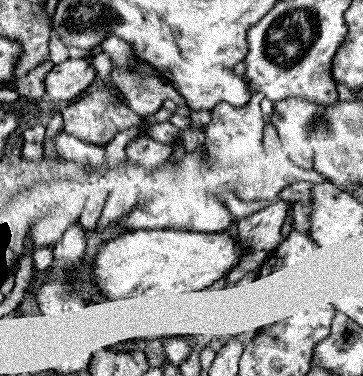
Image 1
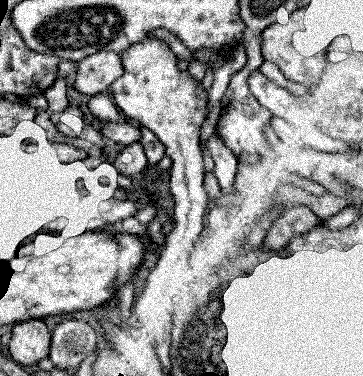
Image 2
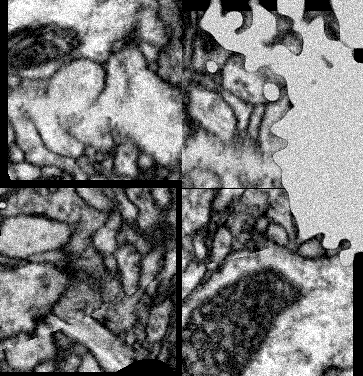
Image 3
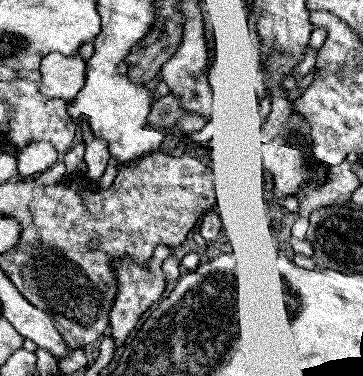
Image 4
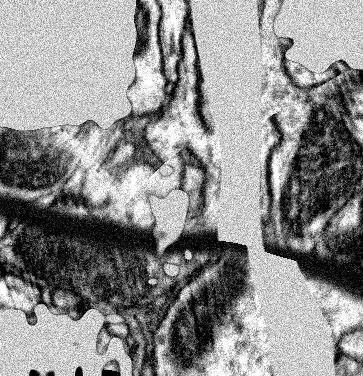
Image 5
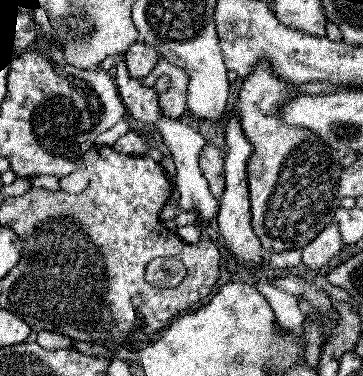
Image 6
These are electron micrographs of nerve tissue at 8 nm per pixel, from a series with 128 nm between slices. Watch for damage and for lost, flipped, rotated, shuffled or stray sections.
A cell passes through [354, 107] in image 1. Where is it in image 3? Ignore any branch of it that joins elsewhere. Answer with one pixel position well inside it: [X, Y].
[207, 109]

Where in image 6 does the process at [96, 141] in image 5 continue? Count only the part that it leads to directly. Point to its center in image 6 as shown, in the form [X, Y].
[174, 103]

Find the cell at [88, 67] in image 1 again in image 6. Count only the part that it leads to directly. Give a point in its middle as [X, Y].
[142, 58]

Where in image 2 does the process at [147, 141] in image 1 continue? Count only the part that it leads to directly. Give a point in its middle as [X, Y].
[123, 135]

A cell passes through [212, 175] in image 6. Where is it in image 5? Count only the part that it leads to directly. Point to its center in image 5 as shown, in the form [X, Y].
[194, 175]

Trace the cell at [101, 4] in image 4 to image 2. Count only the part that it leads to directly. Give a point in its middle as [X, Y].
[156, 94]

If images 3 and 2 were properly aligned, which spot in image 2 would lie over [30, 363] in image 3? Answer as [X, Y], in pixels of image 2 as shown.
[32, 350]

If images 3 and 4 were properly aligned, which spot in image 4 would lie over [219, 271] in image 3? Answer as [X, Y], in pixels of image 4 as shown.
[185, 281]

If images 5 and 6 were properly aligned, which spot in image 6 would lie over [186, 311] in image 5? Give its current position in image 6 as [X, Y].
[178, 337]

